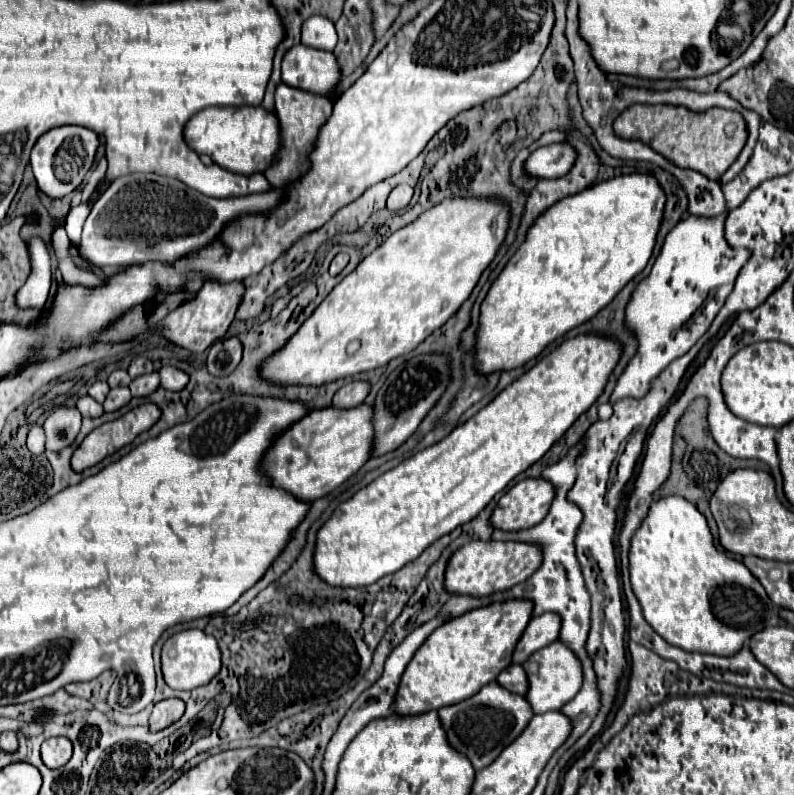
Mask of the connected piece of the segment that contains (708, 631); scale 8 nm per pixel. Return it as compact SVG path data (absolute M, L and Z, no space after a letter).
M664 497L652 503L644 523L632 537L630 581L642 605L644 619L662 635L662 639L686 651L714 653L720 657L736 655L752 635L770 627L772 617L776 615L774 603L766 595L762 583L754 579L744 563L730 559L716 549L706 517L682 497Z

